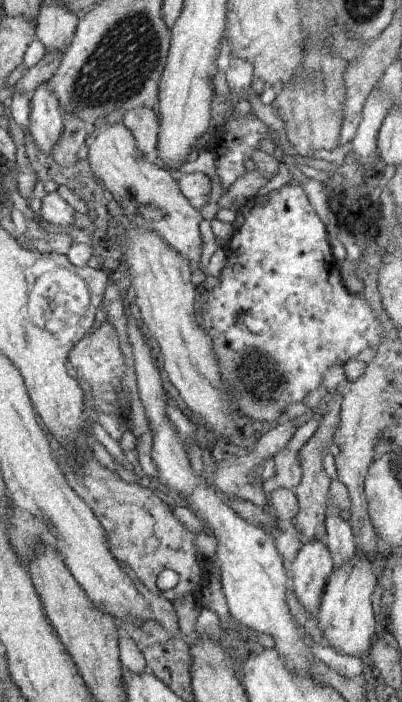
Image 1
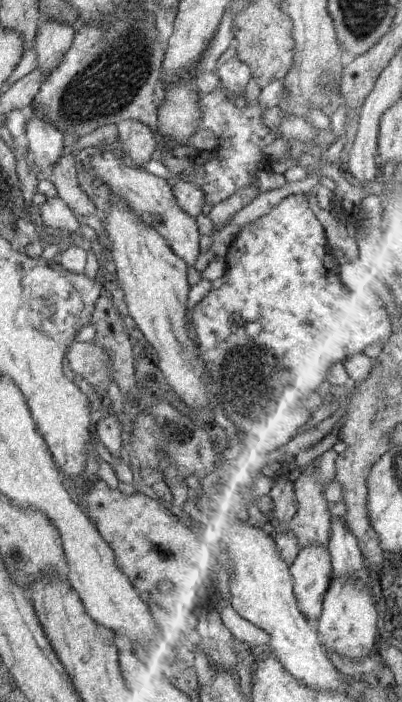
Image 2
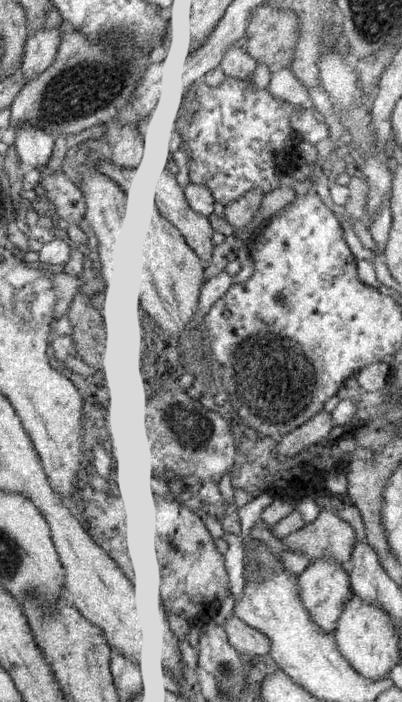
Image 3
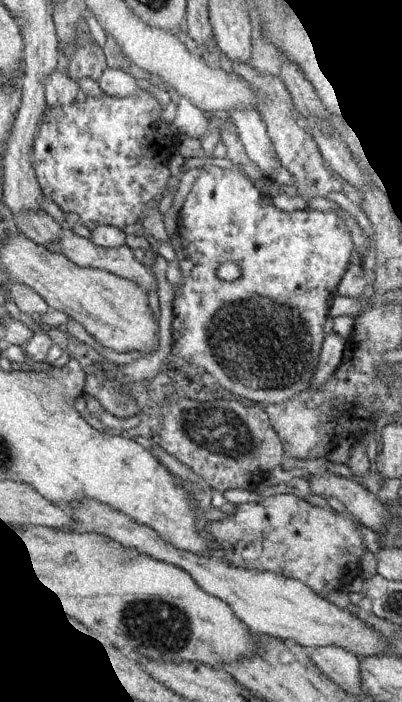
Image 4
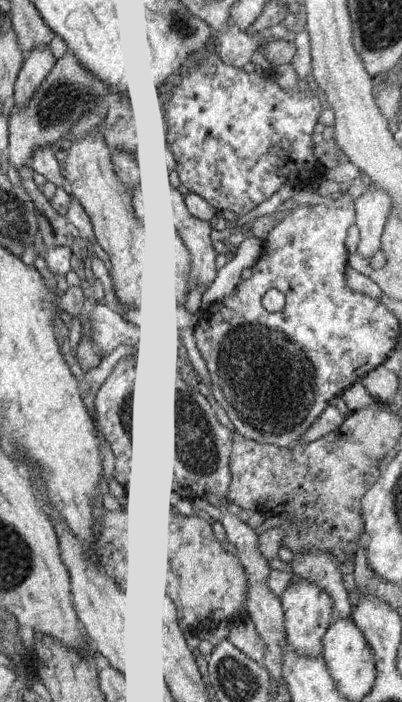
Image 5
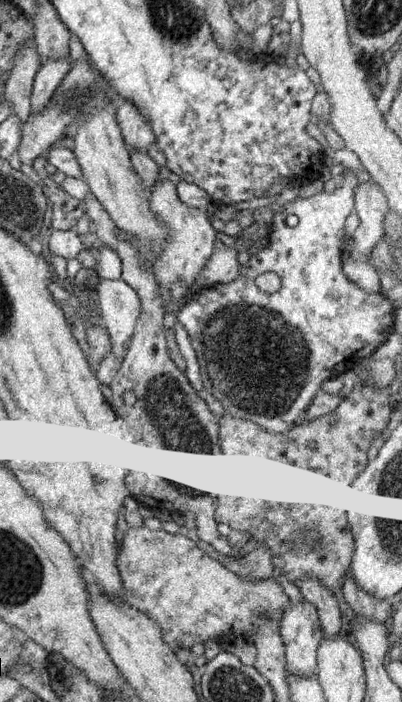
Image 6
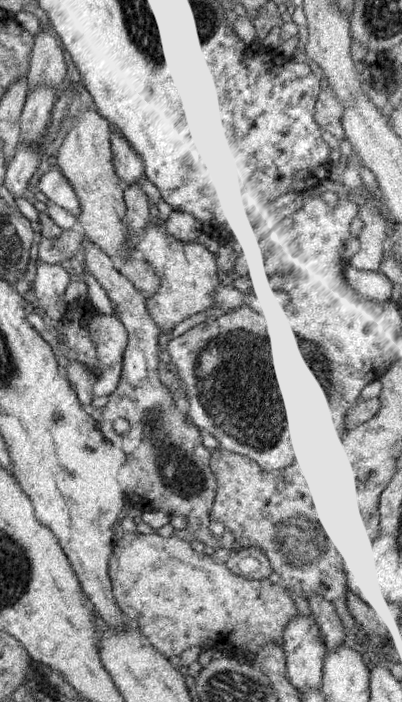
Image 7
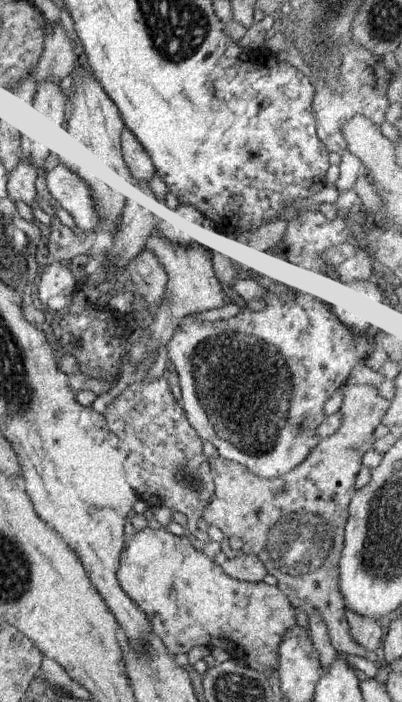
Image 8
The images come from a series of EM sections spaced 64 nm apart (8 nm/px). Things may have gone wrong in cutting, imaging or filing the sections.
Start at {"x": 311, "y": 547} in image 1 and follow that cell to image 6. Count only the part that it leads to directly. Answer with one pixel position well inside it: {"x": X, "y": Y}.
{"x": 302, "y": 631}

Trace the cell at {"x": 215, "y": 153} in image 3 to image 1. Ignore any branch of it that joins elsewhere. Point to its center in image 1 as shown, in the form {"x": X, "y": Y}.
{"x": 235, "y": 138}

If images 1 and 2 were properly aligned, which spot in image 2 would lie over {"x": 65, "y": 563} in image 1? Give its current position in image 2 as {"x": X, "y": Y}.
{"x": 62, "y": 568}

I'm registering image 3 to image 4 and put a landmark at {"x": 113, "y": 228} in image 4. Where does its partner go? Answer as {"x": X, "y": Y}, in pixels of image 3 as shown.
{"x": 208, "y": 200}

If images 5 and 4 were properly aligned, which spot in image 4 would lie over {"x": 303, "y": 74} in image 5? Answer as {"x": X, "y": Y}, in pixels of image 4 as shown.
{"x": 123, "y": 69}

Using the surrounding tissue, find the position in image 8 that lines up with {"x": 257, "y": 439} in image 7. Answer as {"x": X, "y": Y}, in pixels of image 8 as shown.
{"x": 253, "y": 444}

